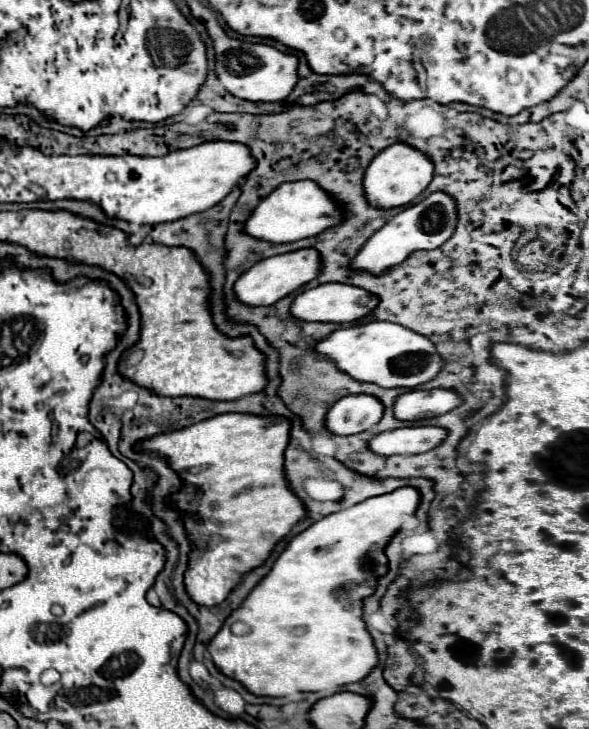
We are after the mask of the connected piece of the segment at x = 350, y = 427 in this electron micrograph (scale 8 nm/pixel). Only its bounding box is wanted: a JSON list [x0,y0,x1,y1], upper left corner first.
[325,396,383,436]

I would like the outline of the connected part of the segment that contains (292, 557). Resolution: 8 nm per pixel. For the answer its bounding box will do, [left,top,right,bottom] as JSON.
[207,488,419,698]

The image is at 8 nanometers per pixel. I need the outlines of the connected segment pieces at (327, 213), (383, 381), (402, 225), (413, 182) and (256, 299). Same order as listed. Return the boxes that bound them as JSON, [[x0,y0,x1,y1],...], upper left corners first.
[[243,180,343,244],[315,322,443,388],[349,192,457,276],[363,142,433,210],[233,248,319,306]]

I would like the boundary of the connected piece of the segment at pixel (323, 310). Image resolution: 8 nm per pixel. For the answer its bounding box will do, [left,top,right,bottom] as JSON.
[289,284,375,322]

